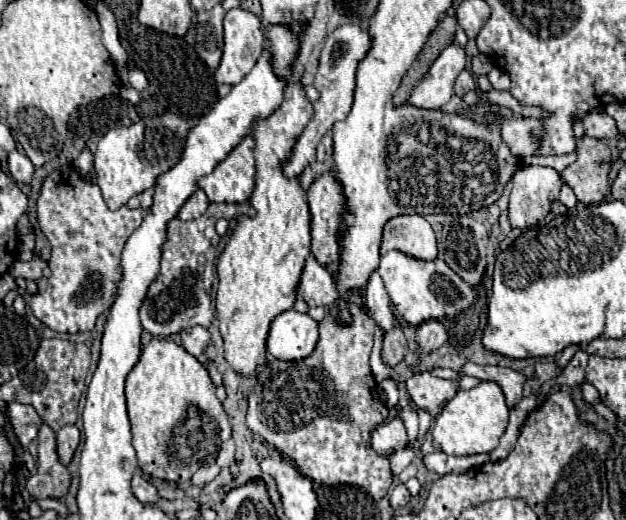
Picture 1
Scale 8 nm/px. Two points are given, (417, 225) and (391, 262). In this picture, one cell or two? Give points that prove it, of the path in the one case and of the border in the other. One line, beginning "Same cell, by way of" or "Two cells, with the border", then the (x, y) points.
Two cells, with the border (380, 255), (386, 254), (391, 250), (399, 250), (399, 252), (403, 252), (403, 254), (407, 254), (407, 256), (420, 261), (436, 260), (440, 255)

